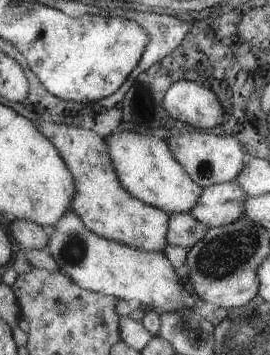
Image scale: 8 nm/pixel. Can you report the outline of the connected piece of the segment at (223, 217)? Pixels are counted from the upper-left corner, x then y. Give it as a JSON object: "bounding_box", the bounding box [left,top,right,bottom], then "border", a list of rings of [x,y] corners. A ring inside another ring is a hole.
{"bounding_box":[188,182,247,229],"border":[[[237,182],[213,184],[201,190],[188,214],[207,229],[224,226],[243,216],[241,204],[245,198],[247,194]]]}

